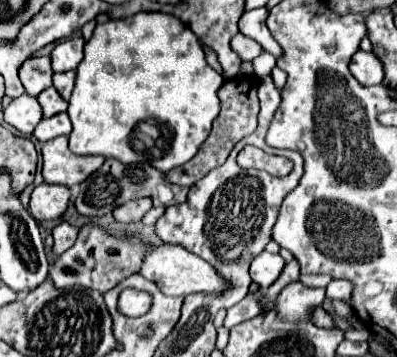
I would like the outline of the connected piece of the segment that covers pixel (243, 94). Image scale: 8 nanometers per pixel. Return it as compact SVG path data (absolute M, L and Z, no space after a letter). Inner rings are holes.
M253 75L253 77L235 77L235 79L229 79L221 85L221 89L219 89L221 113L213 121L213 127L211 127L209 137L205 139L205 145L201 145L201 149L195 153L195 157L189 159L185 165L181 165L177 169L169 169L169 173L163 173L165 181L169 181L173 185L181 185L181 187L191 187L201 177L205 177L211 169L225 163L225 159L229 157L235 143L241 141L245 135L253 133L255 127L257 127L257 113L259 113L257 85L259 85L257 75Z

